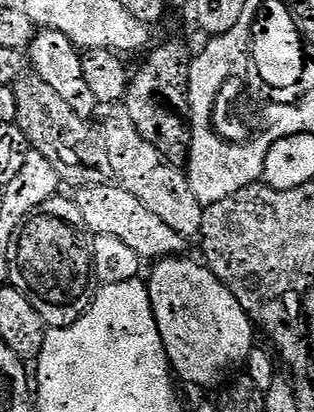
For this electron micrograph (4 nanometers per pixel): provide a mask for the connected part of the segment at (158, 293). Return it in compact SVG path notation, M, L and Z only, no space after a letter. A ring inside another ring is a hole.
M183 257L161 258L152 265L155 267L147 278L147 294L151 297L149 308L157 320L159 335L165 344L165 352L171 362L172 371L180 379L183 377L191 386L222 387L228 379L238 375L246 367L256 331L253 329L251 318L223 281L212 270L208 270L202 261L194 262L191 258Z

